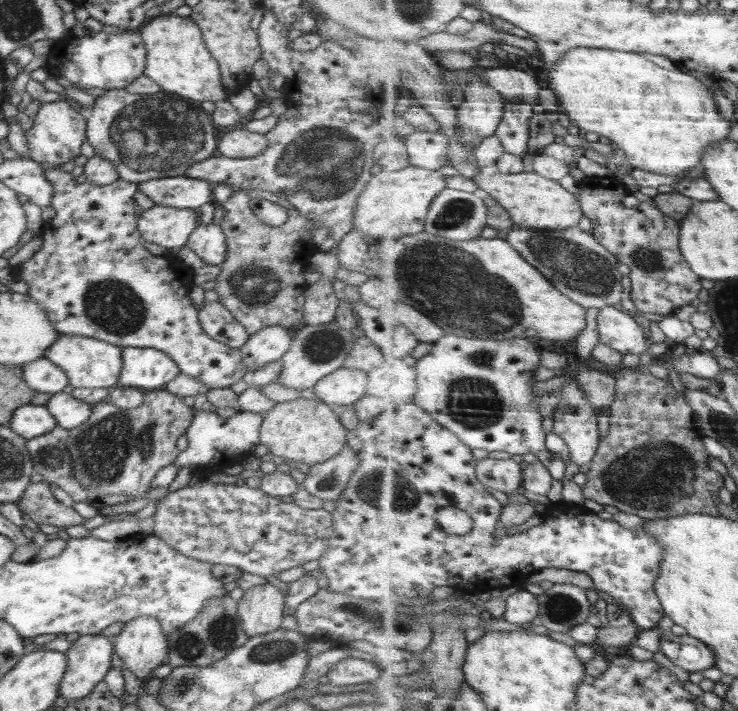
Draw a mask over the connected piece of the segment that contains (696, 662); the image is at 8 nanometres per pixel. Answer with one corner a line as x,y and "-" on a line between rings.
668,634
663,639
663,654
670,661
690,673
698,673
709,668
716,668
716,652
702,640
692,636

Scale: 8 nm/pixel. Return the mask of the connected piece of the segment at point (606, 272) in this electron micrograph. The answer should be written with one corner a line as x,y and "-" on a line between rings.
583,225
568,229
543,229
520,227
508,233
508,242
538,268
558,290
586,308
620,306
626,296
622,286
624,274
618,272
619,258
606,248
593,233
586,232

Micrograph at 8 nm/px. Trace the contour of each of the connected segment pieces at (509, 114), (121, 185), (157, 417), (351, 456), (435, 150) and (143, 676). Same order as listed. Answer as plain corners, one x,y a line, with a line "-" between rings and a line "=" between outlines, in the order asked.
508,100
505,120
496,132
507,153
515,153
520,157
525,152
530,153
531,121
534,116
533,104
516,104
=
60,165
56,168
44,168
42,171
44,171
44,176
46,176
46,179
55,189
51,206
56,210
56,215
44,222
40,234
43,241
42,248
40,248
30,260
26,260
26,262
21,264
19,269
15,268
15,279
24,280
28,284
29,289
26,295
30,295
30,297
46,311
48,321
54,325
54,328
64,334
96,338
96,340
103,340
104,342
122,348
154,348
162,351
176,362
176,365
180,367
180,372
192,378
198,378
202,383
208,385
209,390
230,388
232,384
242,380
247,371
246,368
244,368
244,364
242,364
240,350
214,340
202,330
198,318
199,309
190,300
190,290
194,287
194,269
188,267
173,255
154,256
152,252
148,252
148,250
144,248
145,240
141,238
140,231
137,227
139,211
134,199
134,196
138,192
137,184
119,179
109,186
95,186
87,181
84,182
84,184
77,185
72,175
64,171
64,168
=
155,389
144,391
144,394
142,404
136,408
121,409
109,401
98,402
92,405
92,414
84,424
80,424
78,428
68,429
70,437
66,440
67,456
72,459
74,477
88,489
88,498
102,498
109,494
140,498
150,488
150,481
154,479
154,475
164,466
173,464
178,458
180,450
176,440
185,434
192,424
194,408
184,404
182,397
168,390
=
346,444
332,458
312,465
301,487
324,501
336,501
340,499
340,494
348,486
350,476
358,466
360,457
=
413,131
407,146
413,166
432,171
451,166
449,138
440,131
=
139,616
126,623
116,638
115,651
123,665
142,682
152,679
156,668
168,664
167,636
151,616

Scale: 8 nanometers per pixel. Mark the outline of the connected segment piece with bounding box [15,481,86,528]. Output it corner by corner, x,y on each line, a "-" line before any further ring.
32,482
24,490
16,502
20,512
26,514
32,522
52,526
69,527
83,524
86,518
82,517
72,507
60,503
52,493
48,483

